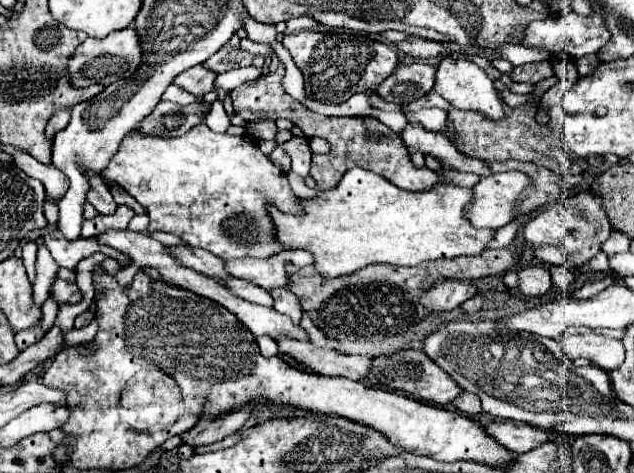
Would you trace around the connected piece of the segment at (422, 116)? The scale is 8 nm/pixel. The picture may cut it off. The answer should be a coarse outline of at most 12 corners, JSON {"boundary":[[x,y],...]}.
{"boundary":[[406,111],[408,123],[446,133],[446,111]]}

